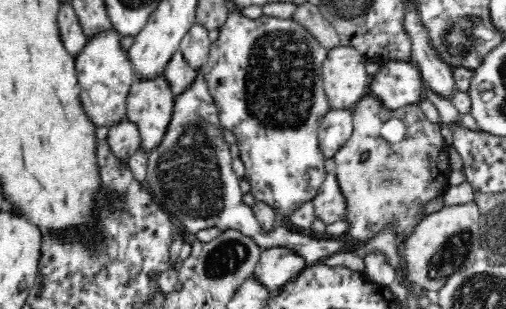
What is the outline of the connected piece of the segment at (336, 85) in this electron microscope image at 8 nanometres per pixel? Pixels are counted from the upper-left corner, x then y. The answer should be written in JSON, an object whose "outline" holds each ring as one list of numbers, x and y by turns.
{"outline":[[339,45,328,50,322,64,322,80,331,108,352,109,369,92,371,78,359,50]]}

